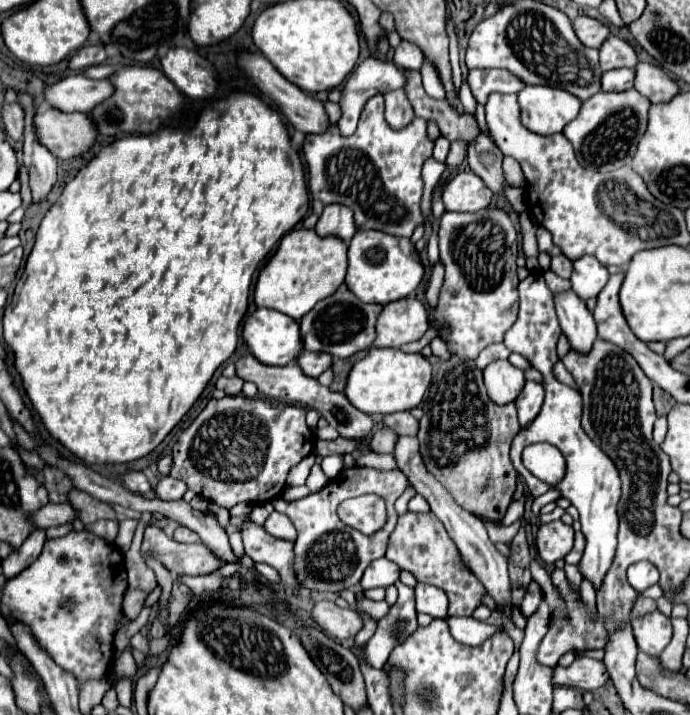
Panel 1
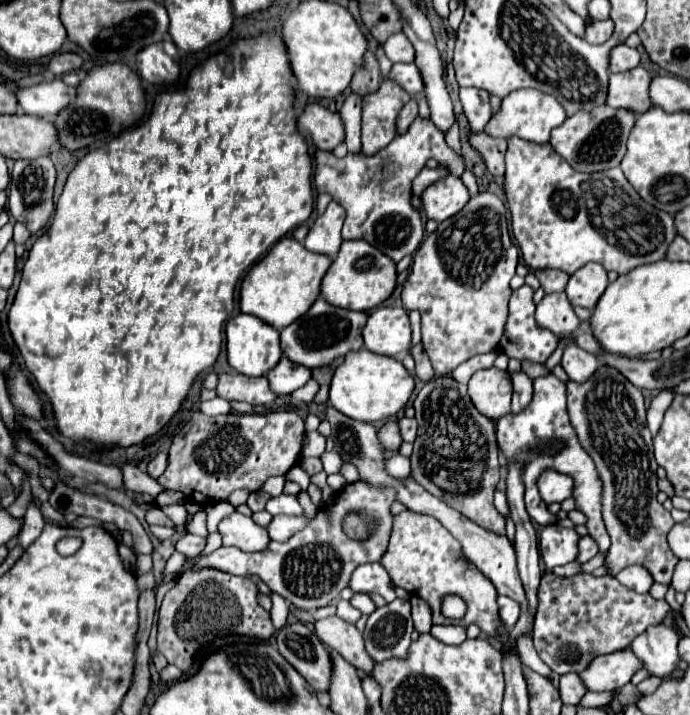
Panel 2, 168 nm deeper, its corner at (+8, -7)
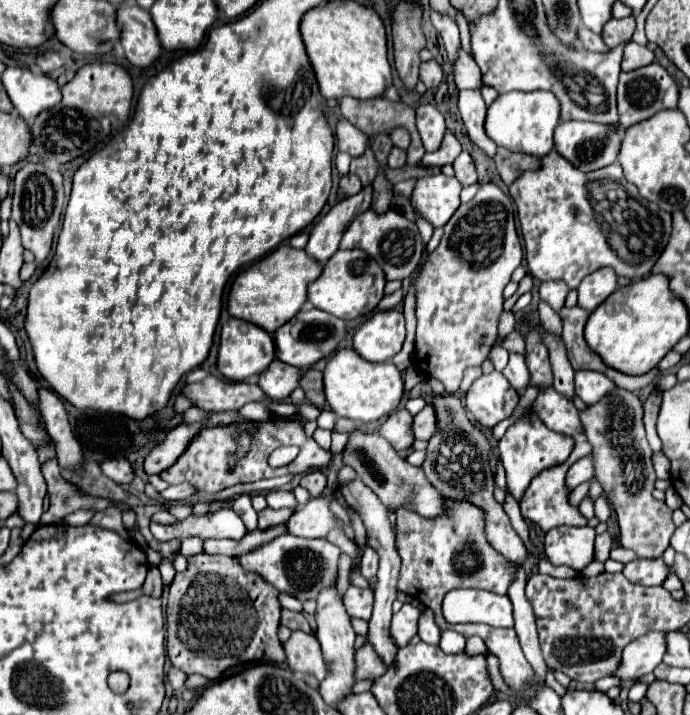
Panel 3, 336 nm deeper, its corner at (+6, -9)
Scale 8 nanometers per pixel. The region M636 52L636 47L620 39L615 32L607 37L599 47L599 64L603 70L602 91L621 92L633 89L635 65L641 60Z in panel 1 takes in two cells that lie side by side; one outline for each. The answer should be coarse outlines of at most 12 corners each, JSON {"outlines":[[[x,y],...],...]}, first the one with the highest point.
{"outlines":[[[612,32],[599,47],[603,72],[635,68],[636,47]],[[635,68],[603,72],[601,90],[633,89]]]}

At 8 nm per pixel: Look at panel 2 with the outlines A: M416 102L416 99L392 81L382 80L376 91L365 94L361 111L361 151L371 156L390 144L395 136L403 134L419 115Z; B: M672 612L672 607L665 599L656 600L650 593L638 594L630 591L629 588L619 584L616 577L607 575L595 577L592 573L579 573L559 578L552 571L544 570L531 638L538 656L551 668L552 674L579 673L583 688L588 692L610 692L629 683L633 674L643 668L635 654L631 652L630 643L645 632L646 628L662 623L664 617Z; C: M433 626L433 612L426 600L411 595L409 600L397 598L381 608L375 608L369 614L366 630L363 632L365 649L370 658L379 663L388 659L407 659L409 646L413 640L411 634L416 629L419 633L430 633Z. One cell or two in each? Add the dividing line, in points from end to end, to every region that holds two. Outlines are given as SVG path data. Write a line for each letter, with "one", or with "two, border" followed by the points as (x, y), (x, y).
A: two, border (412, 98), (401, 108), (397, 115), (397, 134)
B: two, border (629, 648), (617, 649), (610, 653), (596, 655), (579, 673)
C: two, border (409, 600), (411, 615), (414, 629)

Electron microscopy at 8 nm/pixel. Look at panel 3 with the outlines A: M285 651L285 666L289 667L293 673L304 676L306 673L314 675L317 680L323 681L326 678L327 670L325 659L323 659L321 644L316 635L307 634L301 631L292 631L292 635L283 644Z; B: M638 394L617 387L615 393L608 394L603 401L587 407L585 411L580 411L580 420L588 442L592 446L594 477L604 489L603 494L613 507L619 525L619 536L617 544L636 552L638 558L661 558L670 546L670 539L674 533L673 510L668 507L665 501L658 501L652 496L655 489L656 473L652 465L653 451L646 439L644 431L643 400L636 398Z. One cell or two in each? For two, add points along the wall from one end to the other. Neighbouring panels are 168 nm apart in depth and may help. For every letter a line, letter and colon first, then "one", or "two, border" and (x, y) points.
A: one
B: one

